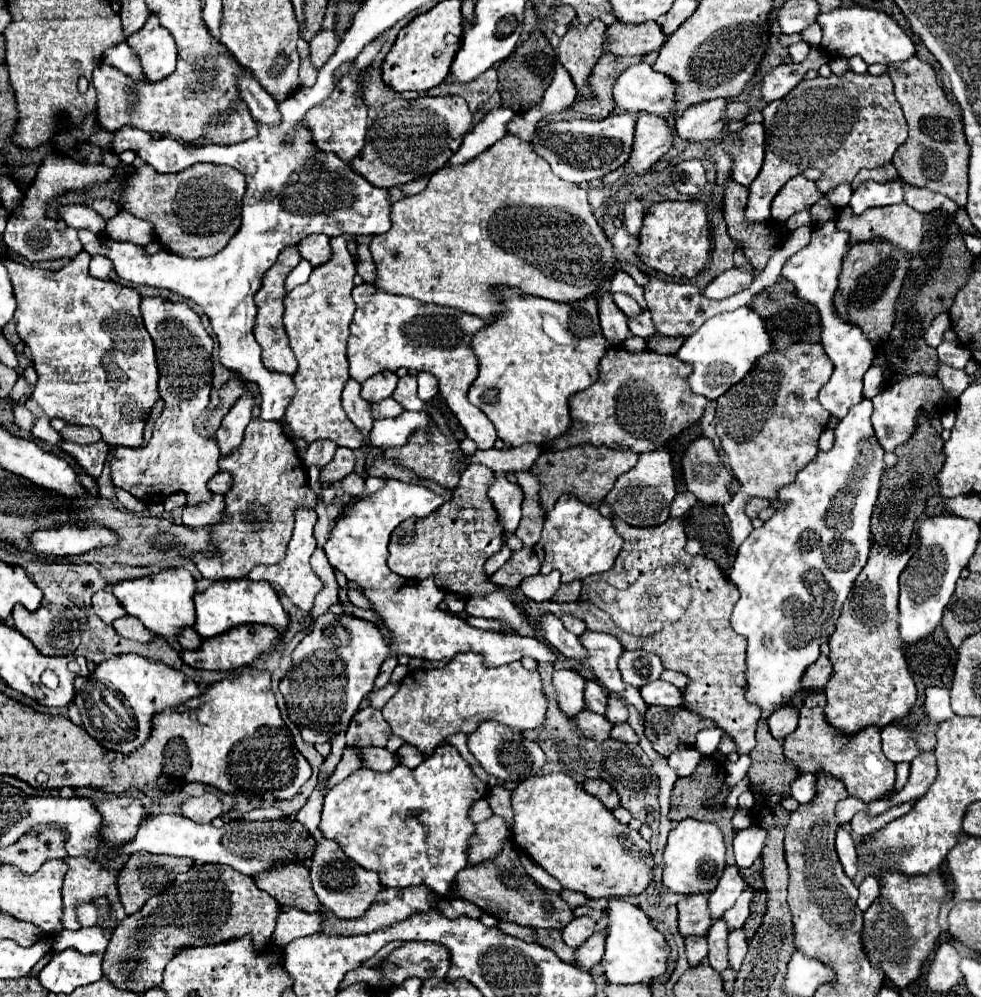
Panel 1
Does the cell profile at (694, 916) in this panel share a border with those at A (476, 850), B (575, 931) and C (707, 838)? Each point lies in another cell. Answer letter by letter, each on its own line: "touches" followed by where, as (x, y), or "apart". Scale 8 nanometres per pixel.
A: apart
B: apart
C: touches (697, 893)

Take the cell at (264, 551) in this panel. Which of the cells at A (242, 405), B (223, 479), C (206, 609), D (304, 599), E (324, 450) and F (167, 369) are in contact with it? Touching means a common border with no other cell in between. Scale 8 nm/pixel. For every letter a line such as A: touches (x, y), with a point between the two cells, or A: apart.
A: touches (240, 442)
B: touches (231, 479)
C: touches (230, 578)
D: touches (288, 542)
E: touches (302, 462)
F: touches (217, 464)

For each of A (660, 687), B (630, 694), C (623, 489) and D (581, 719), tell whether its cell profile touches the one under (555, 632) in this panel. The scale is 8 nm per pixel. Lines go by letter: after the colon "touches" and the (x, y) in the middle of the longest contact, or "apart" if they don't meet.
A: apart
B: touches (585, 649)
C: apart
D: apart

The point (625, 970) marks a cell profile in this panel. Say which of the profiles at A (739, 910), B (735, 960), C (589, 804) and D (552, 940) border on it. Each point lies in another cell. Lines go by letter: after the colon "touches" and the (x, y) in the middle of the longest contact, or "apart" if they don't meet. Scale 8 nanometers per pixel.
A: apart
B: apart
C: touches (615, 896)
D: apart

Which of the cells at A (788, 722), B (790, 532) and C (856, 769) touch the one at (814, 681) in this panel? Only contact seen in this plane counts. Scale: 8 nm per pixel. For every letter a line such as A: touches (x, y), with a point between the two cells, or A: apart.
A: apart
B: touches (805, 671)
C: touches (815, 690)

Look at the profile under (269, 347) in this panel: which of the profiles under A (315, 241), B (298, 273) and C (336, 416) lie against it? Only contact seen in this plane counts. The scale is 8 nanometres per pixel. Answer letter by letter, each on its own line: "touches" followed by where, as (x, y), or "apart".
A: touches (298, 251)
B: touches (287, 275)
C: touches (288, 336)

